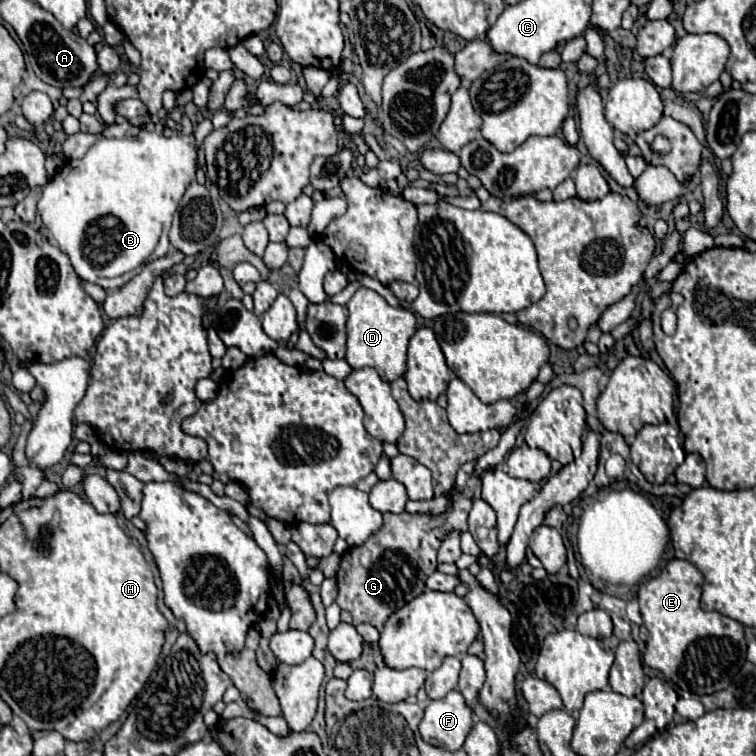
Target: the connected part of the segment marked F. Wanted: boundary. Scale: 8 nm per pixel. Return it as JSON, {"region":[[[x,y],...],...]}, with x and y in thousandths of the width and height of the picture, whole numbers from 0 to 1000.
{"region":[[[597,914],[581,927],[570,927],[562,938],[562,948],[554,956],[560,980],[581,985],[591,993],[612,988],[626,962],[626,938],[615,930],[607,914]]]}

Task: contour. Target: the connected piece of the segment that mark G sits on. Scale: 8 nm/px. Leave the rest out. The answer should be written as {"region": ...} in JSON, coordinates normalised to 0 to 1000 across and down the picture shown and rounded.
{"region":[[[612,655],[612,660],[599,660],[599,668],[594,676],[581,679],[581,681],[544,681],[538,676],[522,681],[522,679],[507,679],[507,700],[493,705],[478,724],[464,724],[456,729],[451,737],[451,750],[446,758],[446,774],[448,774],[448,787],[446,787],[446,800],[456,808],[464,811],[467,827],[475,824],[488,824],[496,832],[504,835],[509,819],[530,806],[538,795],[549,792],[562,782],[562,769],[565,763],[578,753],[578,726],[583,716],[597,705],[597,702],[615,702],[618,692],[618,679],[620,679],[620,665],[623,660]]]}

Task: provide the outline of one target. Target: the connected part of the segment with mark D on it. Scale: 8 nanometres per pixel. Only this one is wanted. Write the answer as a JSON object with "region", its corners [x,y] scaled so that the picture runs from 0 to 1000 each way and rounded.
{"region":[[[475,380],[459,401],[459,480],[467,488],[493,485],[507,504],[530,499],[538,488],[538,454],[552,435],[552,422],[541,409],[517,406],[499,385]]]}

